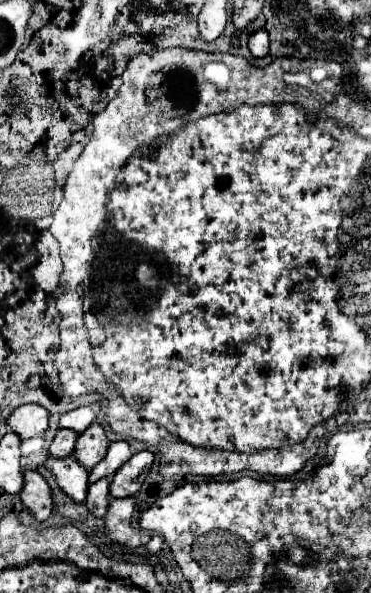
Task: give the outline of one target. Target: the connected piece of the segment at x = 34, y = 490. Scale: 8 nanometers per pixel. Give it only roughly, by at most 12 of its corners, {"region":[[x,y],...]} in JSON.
{"region":[[25,471],[23,505],[45,521],[53,497],[45,477]]}

